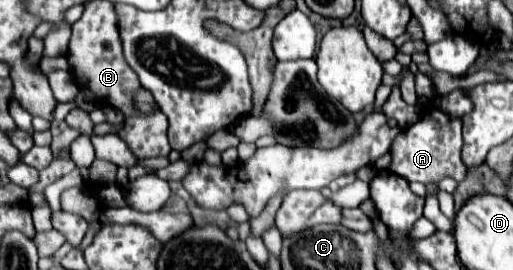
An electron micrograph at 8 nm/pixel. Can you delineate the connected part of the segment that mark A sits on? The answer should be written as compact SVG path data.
M429 108L419 122L399 132L399 138L391 144L389 170L403 176L409 182L439 182L443 176L451 176L457 182L465 178L467 168L461 162L461 120L445 114L439 108Z

